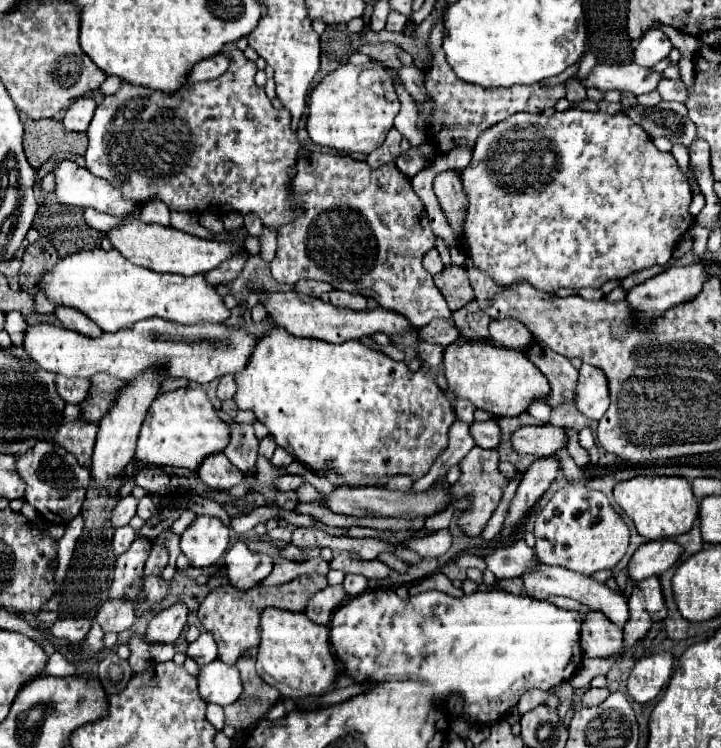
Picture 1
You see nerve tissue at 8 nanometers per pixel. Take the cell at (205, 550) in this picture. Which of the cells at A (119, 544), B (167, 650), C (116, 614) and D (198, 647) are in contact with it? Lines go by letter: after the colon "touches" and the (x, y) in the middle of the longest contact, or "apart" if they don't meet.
A: apart
B: apart
C: apart
D: apart

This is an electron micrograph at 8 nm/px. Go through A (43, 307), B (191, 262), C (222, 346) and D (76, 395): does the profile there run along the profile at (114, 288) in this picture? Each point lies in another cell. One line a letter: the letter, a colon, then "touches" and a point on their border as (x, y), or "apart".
A: touches (47, 297)
B: touches (153, 269)
C: touches (163, 319)
D: apart

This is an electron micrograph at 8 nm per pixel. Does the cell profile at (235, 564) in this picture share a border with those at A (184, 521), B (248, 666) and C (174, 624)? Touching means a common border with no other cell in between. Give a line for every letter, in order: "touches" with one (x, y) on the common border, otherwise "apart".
A: apart
B: apart
C: apart

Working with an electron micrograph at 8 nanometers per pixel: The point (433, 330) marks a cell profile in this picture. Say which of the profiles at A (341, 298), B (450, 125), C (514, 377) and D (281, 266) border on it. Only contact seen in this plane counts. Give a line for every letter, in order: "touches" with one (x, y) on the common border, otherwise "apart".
A: apart
B: apart
C: touches (453, 342)
D: touches (435, 318)

